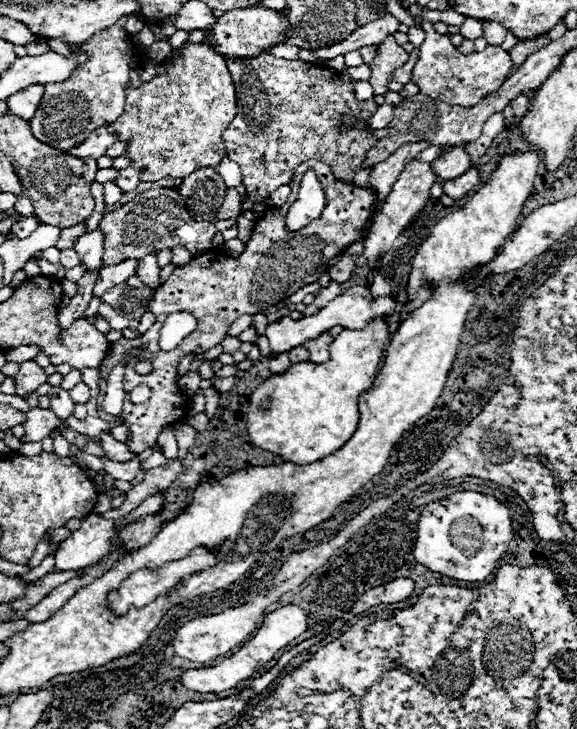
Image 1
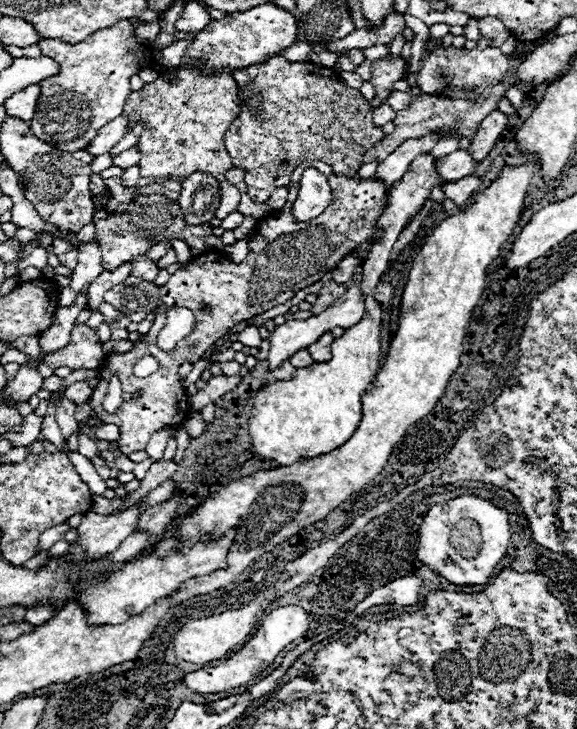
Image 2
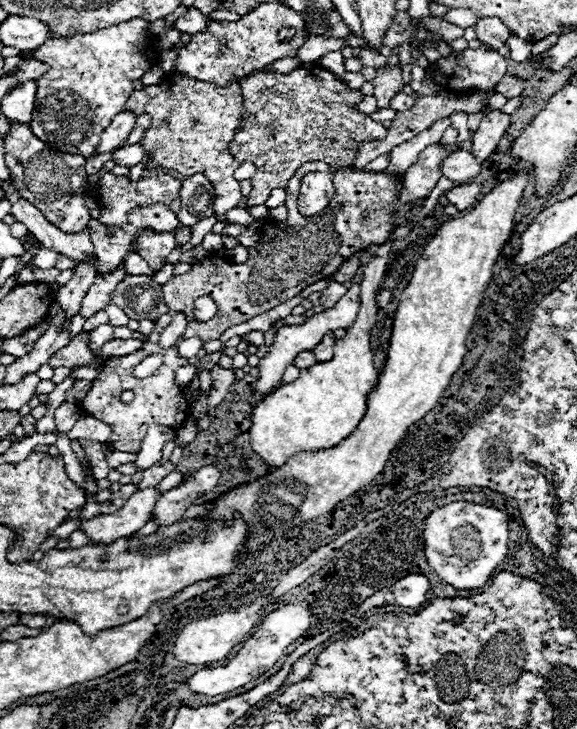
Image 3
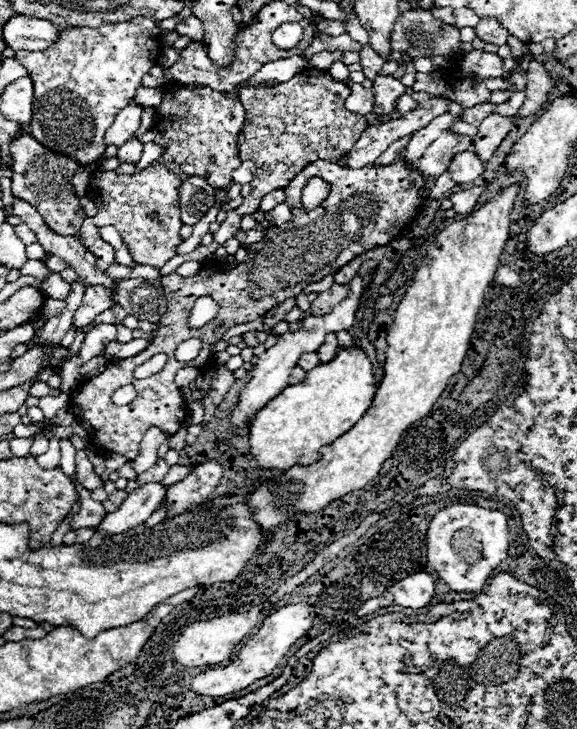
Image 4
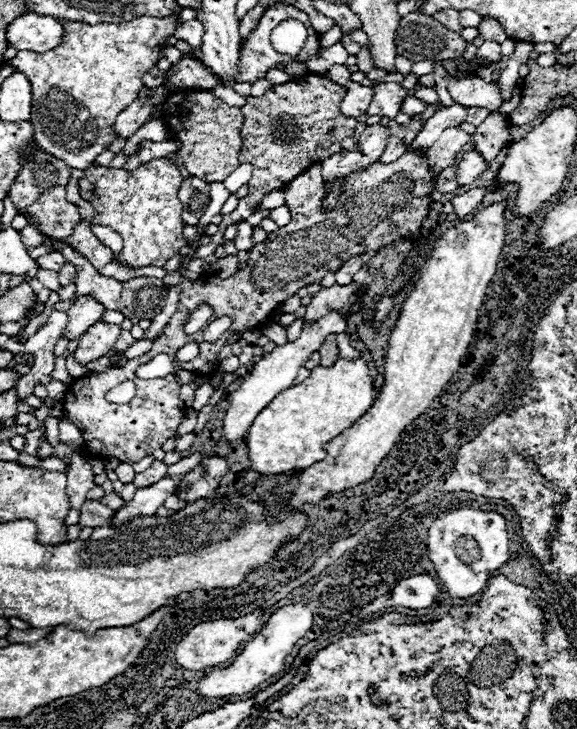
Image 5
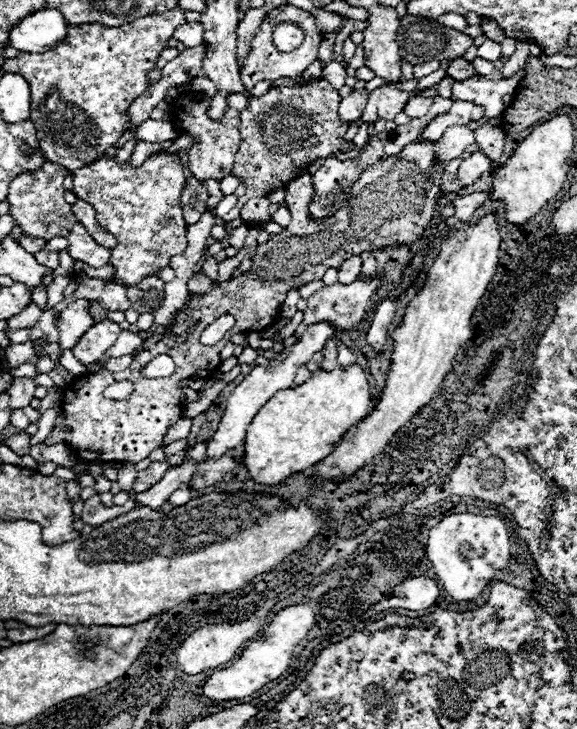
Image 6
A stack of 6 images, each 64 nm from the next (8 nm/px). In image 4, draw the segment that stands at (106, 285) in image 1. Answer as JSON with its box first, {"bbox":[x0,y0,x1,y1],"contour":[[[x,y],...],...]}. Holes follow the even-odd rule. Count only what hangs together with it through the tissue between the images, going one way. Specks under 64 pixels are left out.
{"bbox":[74,286,112,328],"contour":[[[90,286],[82,298],[82,306],[78,308],[78,312],[74,314],[74,324],[78,328],[86,326],[88,322],[92,322],[100,312],[108,310],[112,306],[112,298],[110,298],[110,288],[104,286]]]}

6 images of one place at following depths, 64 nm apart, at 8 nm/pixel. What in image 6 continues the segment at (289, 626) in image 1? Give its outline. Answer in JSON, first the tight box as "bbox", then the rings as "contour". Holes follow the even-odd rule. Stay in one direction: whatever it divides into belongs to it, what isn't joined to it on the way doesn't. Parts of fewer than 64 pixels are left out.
{"bbox":[202,604,314,702],"contour":[[[296,604],[296,606],[282,608],[276,616],[272,616],[272,620],[270,620],[268,628],[264,630],[264,634],[258,640],[254,640],[232,666],[214,672],[206,680],[206,684],[202,686],[202,694],[208,696],[208,698],[214,698],[214,700],[220,700],[220,702],[254,694],[266,682],[282,676],[288,670],[296,646],[300,644],[300,640],[306,638],[306,634],[312,628],[314,628],[314,612],[312,612],[310,606]]]}

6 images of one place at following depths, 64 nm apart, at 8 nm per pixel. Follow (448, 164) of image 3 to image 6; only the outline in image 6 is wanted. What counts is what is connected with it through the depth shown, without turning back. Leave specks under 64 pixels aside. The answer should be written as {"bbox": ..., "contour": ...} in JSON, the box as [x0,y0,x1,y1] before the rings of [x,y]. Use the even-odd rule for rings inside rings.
{"bbox":[458,152,492,186],"contour":[[[472,152],[460,164],[460,170],[458,170],[458,182],[460,182],[460,186],[474,184],[490,168],[492,168],[492,162],[482,152]]]}

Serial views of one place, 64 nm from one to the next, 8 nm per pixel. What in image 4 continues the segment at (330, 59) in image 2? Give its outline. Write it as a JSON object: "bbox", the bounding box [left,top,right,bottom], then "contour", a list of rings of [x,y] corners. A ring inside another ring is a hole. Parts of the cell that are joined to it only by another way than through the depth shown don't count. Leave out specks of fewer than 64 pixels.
{"bbox":[328,60,350,86],"contour":[[[342,60],[330,64],[328,74],[330,74],[336,82],[342,82],[342,84],[348,84],[348,86],[350,86],[350,82],[348,82],[348,74],[350,74],[350,72],[348,72],[348,66],[346,66]]]}

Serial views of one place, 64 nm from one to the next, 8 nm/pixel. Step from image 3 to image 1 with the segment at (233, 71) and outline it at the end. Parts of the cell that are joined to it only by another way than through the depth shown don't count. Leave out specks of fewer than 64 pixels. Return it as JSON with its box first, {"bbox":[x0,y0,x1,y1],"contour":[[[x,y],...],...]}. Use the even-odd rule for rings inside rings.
{"bbox":[206,6,288,58],"contour":[[[258,6],[244,8],[244,10],[230,10],[222,18],[218,18],[218,22],[212,26],[212,34],[206,40],[206,44],[210,44],[222,56],[232,56],[232,58],[258,56],[266,48],[282,44],[286,38],[286,34],[284,34],[286,30],[288,30],[286,18],[274,10],[258,8]]]}

